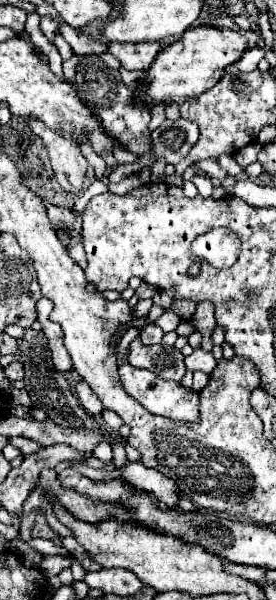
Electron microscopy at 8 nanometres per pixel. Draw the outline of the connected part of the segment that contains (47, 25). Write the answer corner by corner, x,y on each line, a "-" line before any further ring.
42,17
40,27
42,27
42,33
44,33
50,41
54,41
54,35
58,33
58,23
56,23
52,17

